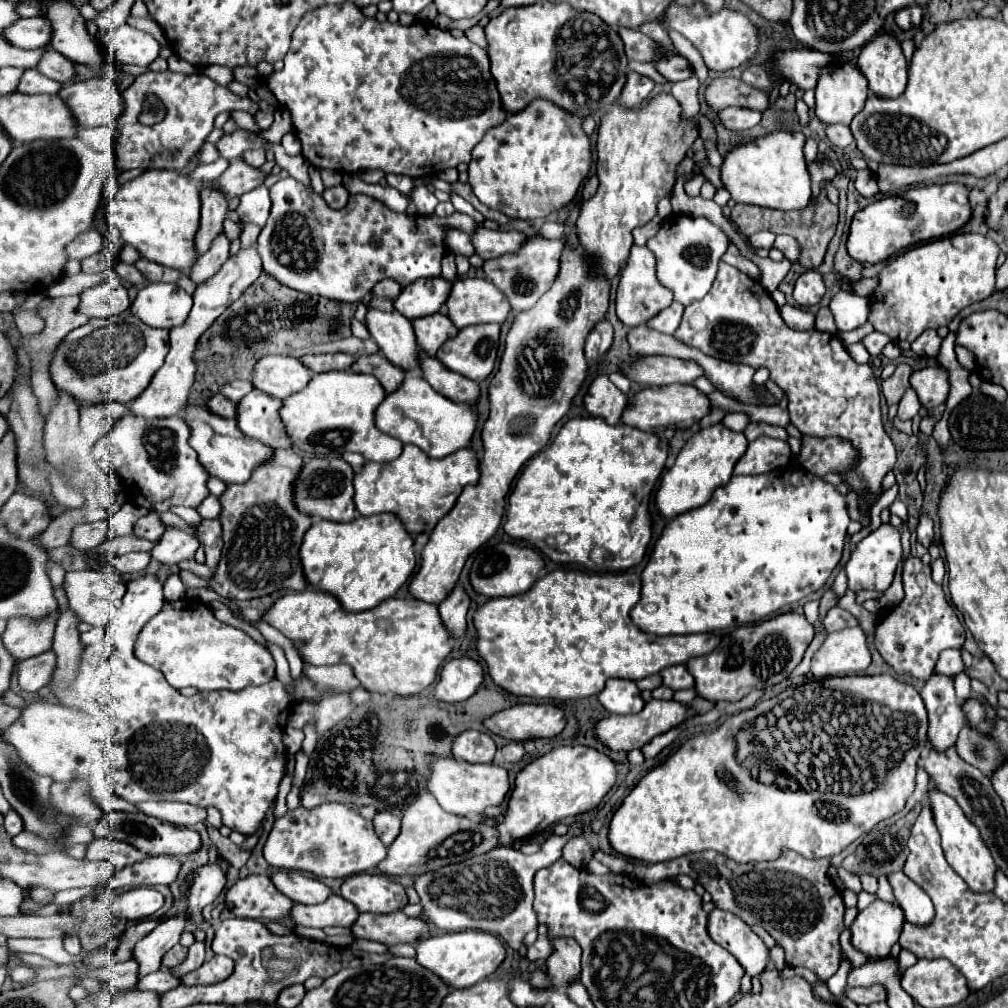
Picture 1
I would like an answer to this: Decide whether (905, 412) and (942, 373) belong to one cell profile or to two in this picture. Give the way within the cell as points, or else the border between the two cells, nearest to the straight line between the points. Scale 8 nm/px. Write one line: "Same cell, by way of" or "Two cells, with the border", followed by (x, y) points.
Two cells, with the border (909, 385), (912, 385), (912, 388), (914, 388), (914, 390), (916, 390), (916, 392), (918, 393), (918, 398), (921, 402), (921, 407)

